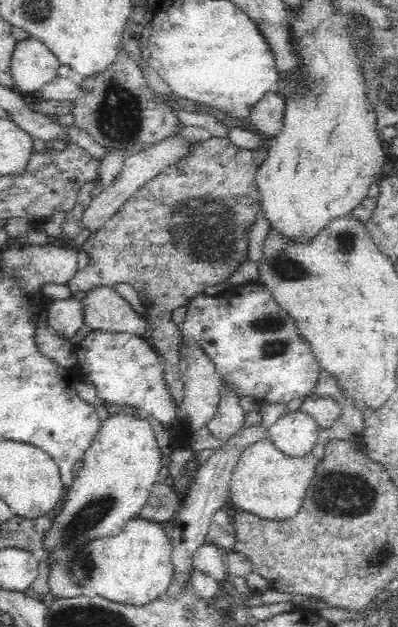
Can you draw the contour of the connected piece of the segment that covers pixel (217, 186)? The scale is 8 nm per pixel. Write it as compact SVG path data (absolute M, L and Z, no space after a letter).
M212 136L208 140L192 143L186 156L172 162L152 180L148 180L124 202L117 213L113 213L112 222L108 222L106 228L97 229L96 234L87 239L81 250L88 254L90 262L66 284L73 296L80 291L88 293L99 285L114 288L117 284L128 283L136 290L146 308L146 321L149 324L146 338L161 358L165 383L176 404L182 405L184 381L180 369L181 329L172 320L172 313L203 293L206 287L226 283L247 260L248 246L258 232L258 229L254 230L254 221L261 212L255 176L266 160L268 151L266 146L254 150L238 148L228 137Z

